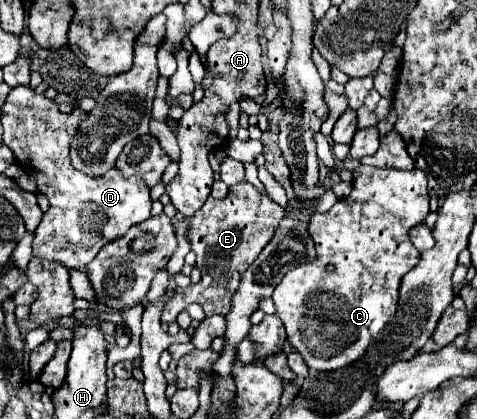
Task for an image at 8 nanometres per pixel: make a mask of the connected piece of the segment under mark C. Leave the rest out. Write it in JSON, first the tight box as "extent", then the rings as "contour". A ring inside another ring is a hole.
{"extent":[272,166,430,372],"contour":[[[358,166],[352,176],[352,192],[346,198],[340,198],[328,212],[316,212],[312,216],[308,232],[316,244],[316,260],[290,270],[272,294],[276,316],[286,328],[286,340],[302,354],[308,368],[320,372],[338,370],[358,360],[394,318],[400,280],[420,262],[420,252],[412,246],[408,230],[422,224],[430,212],[426,174],[418,168],[404,172]],[[328,264],[334,264],[336,270],[326,272]]]}

